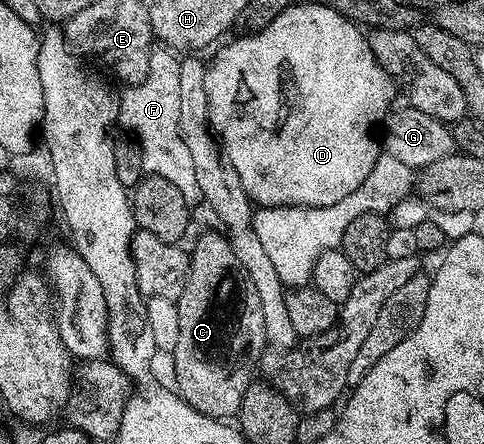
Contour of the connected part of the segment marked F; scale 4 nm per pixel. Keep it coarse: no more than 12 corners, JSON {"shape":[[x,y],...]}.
{"shape":[[168,48],[119,97],[150,177],[202,204],[179,139],[181,62]]}

